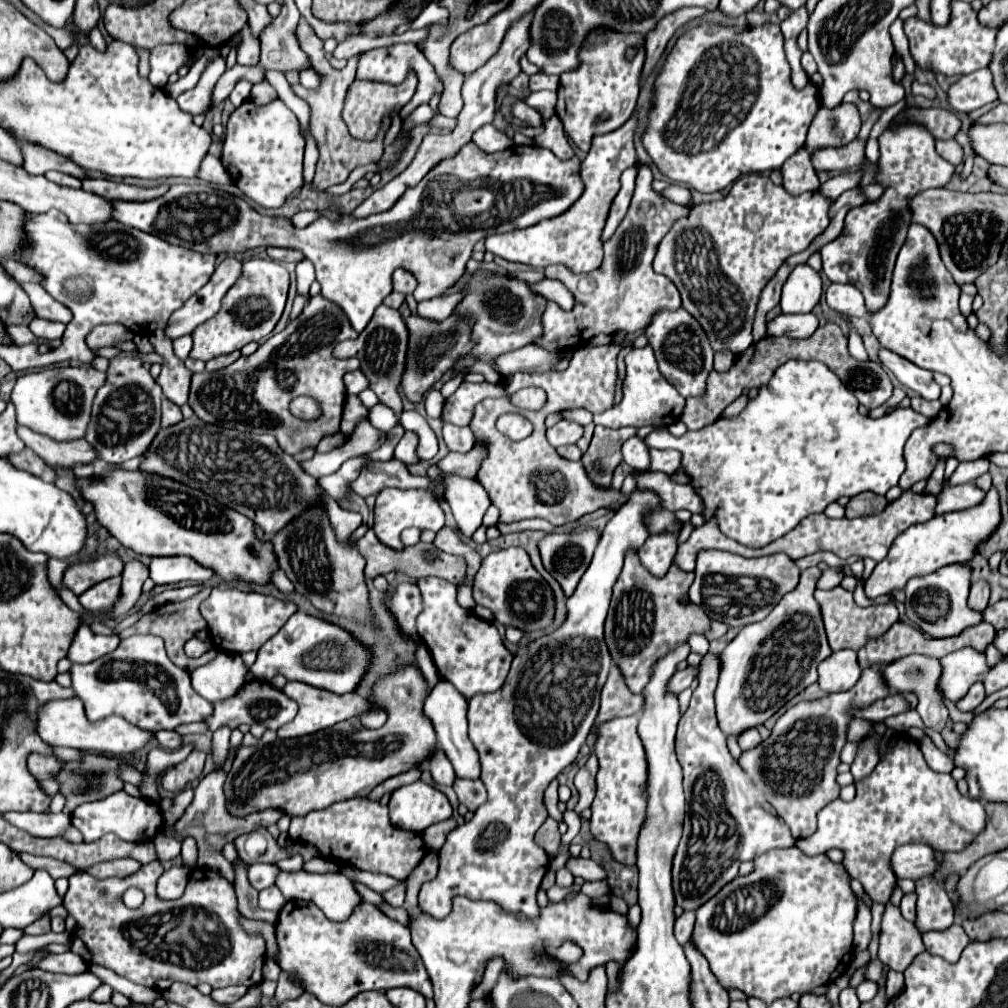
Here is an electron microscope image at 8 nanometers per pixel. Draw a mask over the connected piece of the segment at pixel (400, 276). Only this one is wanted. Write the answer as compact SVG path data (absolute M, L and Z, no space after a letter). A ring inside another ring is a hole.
M396 269L392 279L394 279L394 291L400 291L406 295L406 293L412 293L416 289L416 279L406 269Z

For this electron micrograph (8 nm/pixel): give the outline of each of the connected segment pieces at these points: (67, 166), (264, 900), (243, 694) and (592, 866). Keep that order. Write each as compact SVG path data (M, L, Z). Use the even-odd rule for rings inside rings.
M18 143L24 155L24 169L30 175L44 175L46 171L54 169L54 171L62 171L68 173L72 177L78 179L86 179L86 169L78 167L76 163L72 163L70 159L66 159L64 155L58 155L54 151L48 151L44 147L38 145L30 145L30 143Z
M268 887L268 889L260 891L260 909L268 909L268 911L278 913L284 907L284 903L286 903L286 899L278 887Z
M252 679L248 683L244 683L244 687L238 689L236 695L232 695L230 699L222 701L222 703L212 703L214 705L214 711L210 715L210 719L206 719L206 727L208 731L216 731L218 727L230 727L230 729L236 729L238 725L242 723L264 723L268 729L272 731L278 731L282 725L286 725L288 721L292 721L298 713L298 703L294 703L294 699L290 699L284 691L276 689L272 683L268 681L260 681L260 679Z
M570 857L568 859L568 867L576 877L582 877L586 881L606 881L606 871L592 859L578 859L578 857Z

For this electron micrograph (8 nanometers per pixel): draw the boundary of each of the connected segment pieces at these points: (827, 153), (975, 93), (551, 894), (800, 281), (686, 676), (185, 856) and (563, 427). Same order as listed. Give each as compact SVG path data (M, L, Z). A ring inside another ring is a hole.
M856 139L844 147L822 147L812 151L812 164L817 171L832 171L837 169L856 169L862 167L864 157L864 141Z
M978 69L974 73L960 77L960 81L954 83L948 91L948 101L952 109L962 111L962 113L970 113L996 99L998 95L992 83L990 69Z
M554 885L554 887L550 887L546 893L548 893L548 899L550 899L550 901L562 901L562 899L564 899L568 893L572 893L572 891L578 891L578 889L580 889L578 885L572 885L572 887L568 887L568 889Z
M798 265L782 287L782 313L810 313L820 301L820 293L820 273L816 273L808 265Z
M688 667L688 669L684 669L684 671L676 671L674 677L670 679L668 689L670 689L672 693L680 693L680 691L684 691L684 689L690 687L690 683L692 683L692 679L694 679L696 675L698 675L698 667Z
M188 837L188 839L182 841L182 861L184 861L186 867L190 867L190 865L196 863L196 859L198 859L198 847L196 847L196 841L194 841L192 837Z
M560 419L552 429L546 431L546 437L548 437L548 443L552 447L562 447L562 445L574 445L574 443L578 443L578 439L582 437L582 433L584 433L584 427L578 425L576 421Z

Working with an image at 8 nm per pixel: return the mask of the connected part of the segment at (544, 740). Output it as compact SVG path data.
M636 489L634 495L630 497L630 503L622 505L622 509L618 509L614 517L608 521L608 525L604 527L602 539L596 547L588 571L580 579L574 595L568 597L566 601L564 623L556 631L536 641L530 641L526 647L518 649L502 689L498 689L496 693L478 693L470 699L468 737L480 757L480 771L482 771L480 781L488 791L488 799L484 805L476 809L474 817L468 823L456 827L448 835L444 847L438 853L440 871L436 879L424 883L420 889L418 895L420 907L432 917L436 919L446 917L452 909L454 895L464 895L468 899L496 901L506 911L524 913L526 917L538 917L540 909L536 903L536 891L548 869L548 855L542 847L534 843L534 833L548 817L548 811L542 801L544 789L562 769L574 763L596 719L600 691L606 683L608 669L612 663L608 647L604 643L604 619L612 597L612 585L616 583L622 571L622 561L626 551L630 547L640 549L642 543L648 539L648 531L642 523L642 517L652 507L660 507L658 497L652 491Z

